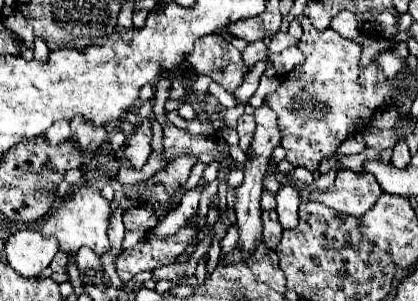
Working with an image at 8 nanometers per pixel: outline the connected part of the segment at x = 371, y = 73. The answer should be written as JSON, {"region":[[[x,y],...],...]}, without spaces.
{"region":[[[298,16],[298,22],[304,28],[298,48],[306,60],[302,68],[288,74],[290,80],[284,80],[284,84],[276,92],[268,94],[266,100],[278,114],[286,160],[292,166],[302,166],[314,172],[320,160],[328,154],[334,154],[348,134],[360,132],[370,124],[372,114],[380,106],[392,102],[396,94],[396,80],[386,80],[376,62],[372,62],[368,68],[360,68],[362,48],[342,38],[332,28],[318,32],[306,16]]]}

